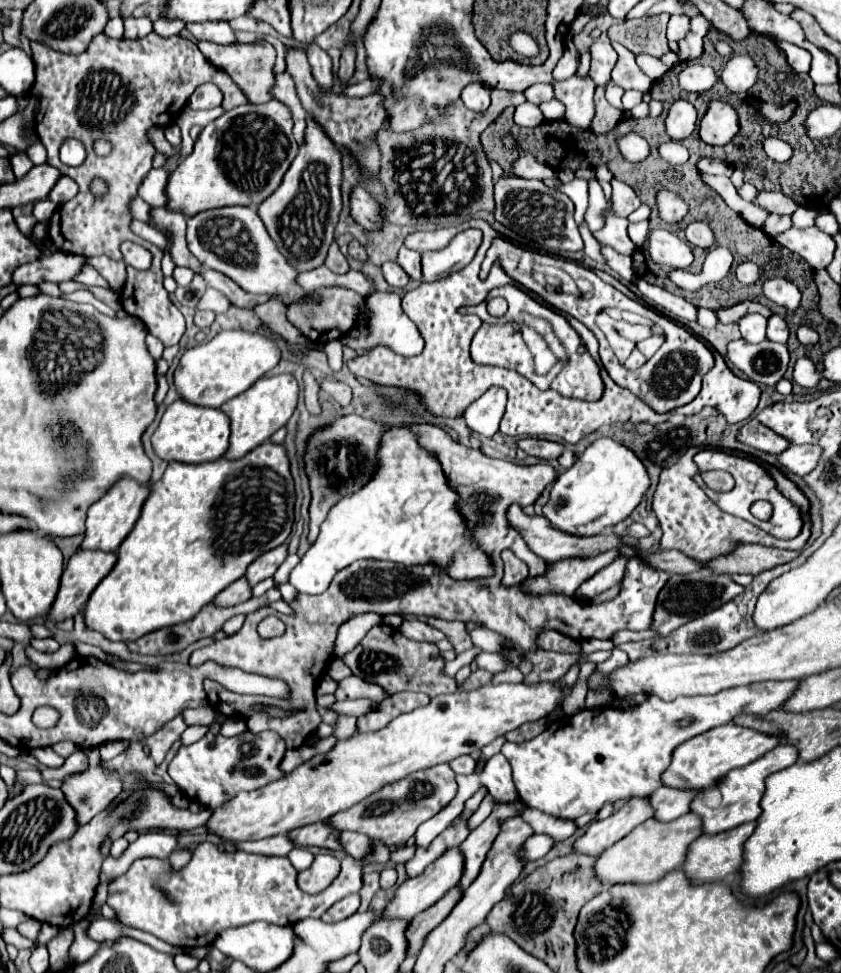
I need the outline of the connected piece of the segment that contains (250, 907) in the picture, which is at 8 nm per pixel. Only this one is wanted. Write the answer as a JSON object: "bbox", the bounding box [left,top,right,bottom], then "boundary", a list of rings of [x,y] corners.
{"bbox":[108,840,390,948],"boundary":[[[374,840],[370,854],[364,858],[354,858],[346,854],[342,858],[342,870],[338,878],[320,894],[306,894],[296,884],[296,868],[290,864],[286,856],[262,856],[262,854],[250,854],[244,850],[234,852],[222,852],[212,842],[202,842],[190,860],[188,866],[182,870],[172,870],[168,862],[160,858],[140,858],[134,860],[130,870],[124,876],[118,876],[108,886],[108,906],[116,910],[116,920],[124,926],[138,928],[144,932],[154,934],[156,938],[178,946],[178,948],[196,948],[196,946],[210,946],[218,932],[230,928],[230,926],[244,926],[256,920],[264,920],[276,926],[292,926],[304,918],[320,918],[332,904],[342,900],[348,894],[354,894],[362,888],[362,868],[366,864],[380,864],[386,866],[390,860],[390,848],[384,846],[384,842]]]}

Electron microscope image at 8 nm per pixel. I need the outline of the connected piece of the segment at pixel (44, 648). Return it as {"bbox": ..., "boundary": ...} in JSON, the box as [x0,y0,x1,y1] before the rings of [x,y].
{"bbox":[32,638,60,652],"boundary":[[[46,638],[46,640],[32,640],[32,648],[36,648],[38,652],[56,652],[60,648],[60,644],[54,638]]]}

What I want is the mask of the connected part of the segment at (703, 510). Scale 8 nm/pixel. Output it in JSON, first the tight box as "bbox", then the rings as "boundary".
{"bbox":[652,448,810,560],"boundary":[[[688,448],[686,454],[682,454],[682,458],[674,466],[666,468],[660,474],[660,484],[658,484],[658,488],[654,492],[654,500],[652,500],[652,510],[662,528],[660,548],[680,550],[686,556],[692,556],[696,560],[710,560],[712,556],[728,554],[736,542],[756,542],[756,544],[764,544],[764,546],[784,548],[784,550],[804,548],[804,544],[810,536],[808,516],[806,516],[806,526],[800,530],[800,536],[796,536],[792,540],[778,540],[778,538],[766,534],[764,530],[752,526],[750,522],[716,508],[716,504],[712,504],[712,500],[708,500],[704,490],[700,490],[698,484],[692,480],[692,476],[696,474],[696,464],[692,462],[696,452],[698,452],[698,448]]]}

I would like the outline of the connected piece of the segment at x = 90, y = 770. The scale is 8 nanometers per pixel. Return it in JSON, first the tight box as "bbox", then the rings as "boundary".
{"bbox":[62,748,122,826],"boundary":[[[82,748],[88,758],[84,772],[66,776],[62,792],[68,804],[76,810],[76,822],[84,826],[96,814],[100,814],[122,790],[122,780],[116,772],[102,768],[98,748]]]}

